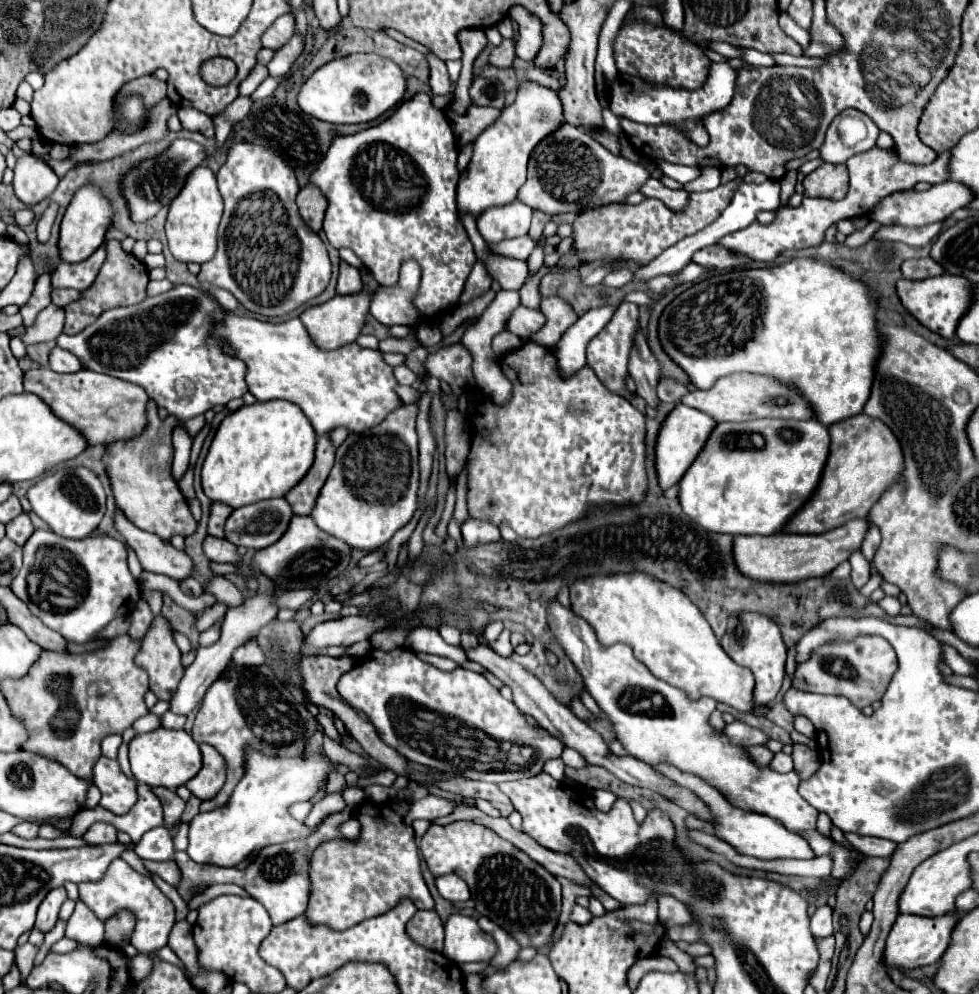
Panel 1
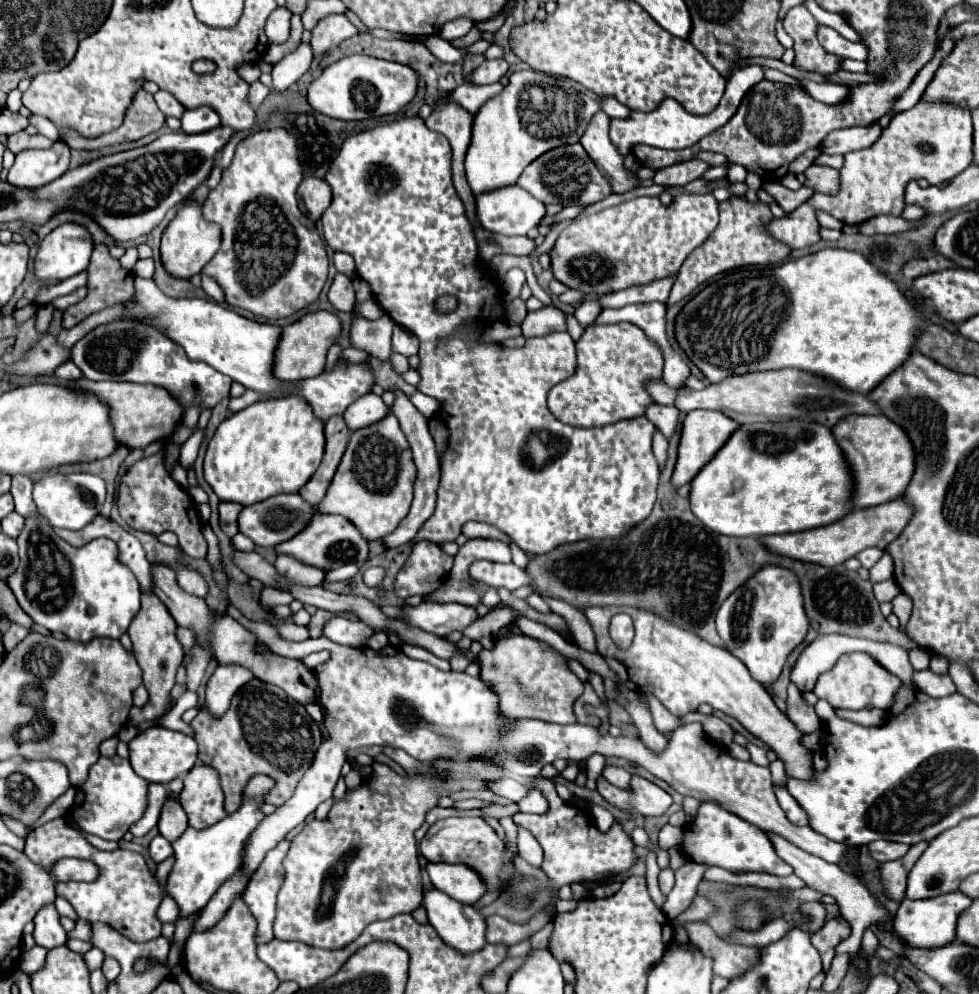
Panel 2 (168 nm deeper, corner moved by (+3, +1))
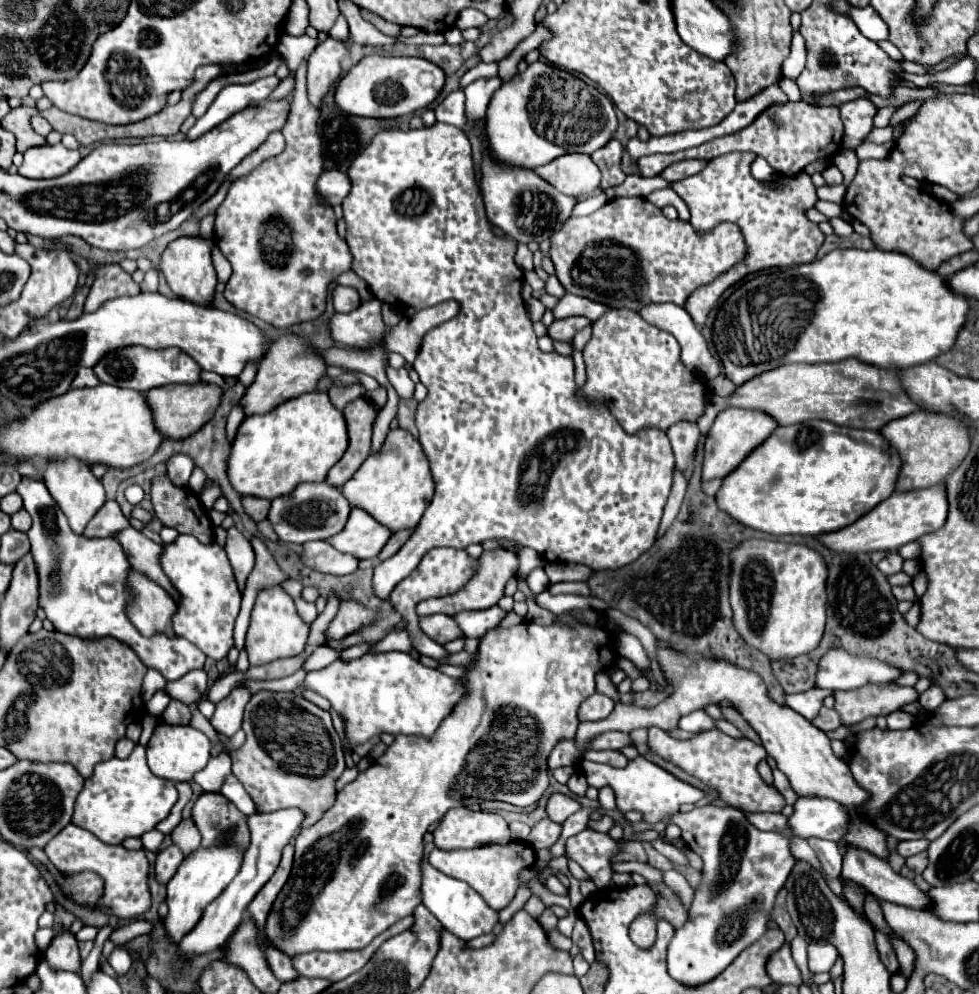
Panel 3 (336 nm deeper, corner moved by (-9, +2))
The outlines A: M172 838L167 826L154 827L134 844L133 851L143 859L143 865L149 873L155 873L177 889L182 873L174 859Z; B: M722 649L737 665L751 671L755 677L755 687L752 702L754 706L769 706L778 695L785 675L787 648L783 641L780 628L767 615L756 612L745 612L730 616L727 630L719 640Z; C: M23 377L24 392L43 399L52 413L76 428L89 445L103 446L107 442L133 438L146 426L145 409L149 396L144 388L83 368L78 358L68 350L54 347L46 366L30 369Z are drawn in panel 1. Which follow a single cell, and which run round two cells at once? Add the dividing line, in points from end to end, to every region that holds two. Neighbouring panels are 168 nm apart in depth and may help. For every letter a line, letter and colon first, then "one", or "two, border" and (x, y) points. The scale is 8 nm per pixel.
A: two, border (143, 859), (150, 858), (157, 861), (173, 859)
B: one
C: two, border (46, 366), (61, 373), (73, 372), (82, 368)

